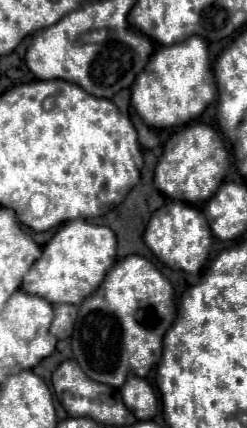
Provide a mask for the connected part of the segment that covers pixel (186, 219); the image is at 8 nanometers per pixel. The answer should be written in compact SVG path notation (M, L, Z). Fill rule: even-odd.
M170 202L168 206L160 208L148 222L144 232L144 244L154 252L154 256L164 262L168 268L184 270L184 272L200 272L208 258L208 250L212 244L210 226L200 208L184 204L184 202Z

